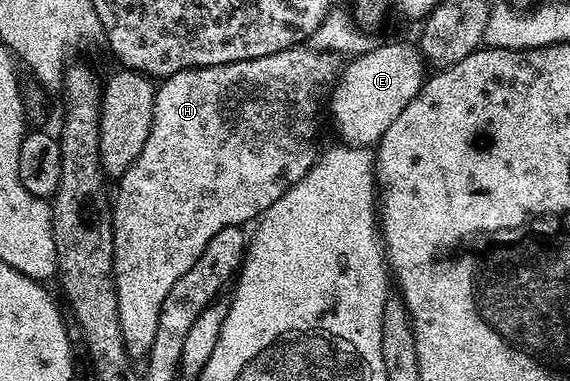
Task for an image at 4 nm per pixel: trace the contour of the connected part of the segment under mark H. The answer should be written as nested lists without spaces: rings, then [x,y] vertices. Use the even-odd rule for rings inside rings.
[[[309,46],[289,48],[283,52],[277,52],[264,58],[255,60],[241,60],[222,66],[211,68],[186,68],[165,77],[157,85],[154,94],[154,113],[152,114],[152,126],[148,130],[148,142],[144,142],[144,150],[136,162],[117,181],[118,193],[112,196],[112,215],[114,217],[114,289],[118,299],[118,317],[120,318],[120,330],[124,338],[126,353],[131,358],[149,357],[150,347],[156,338],[156,326],[160,322],[160,314],[164,306],[164,298],[168,298],[168,279],[166,280],[166,264],[174,260],[177,252],[190,252],[186,256],[187,265],[194,264],[200,254],[204,254],[204,246],[212,242],[220,230],[228,226],[246,226],[257,221],[262,213],[281,198],[291,181],[299,180],[306,171],[313,166],[314,161],[320,155],[318,148],[318,103],[325,101],[328,89],[340,75],[339,57],[333,52],[314,52]],[[146,212],[150,215],[150,244],[146,244]]]

